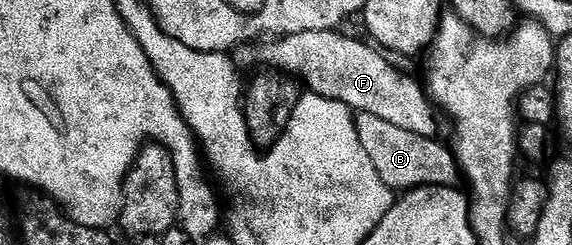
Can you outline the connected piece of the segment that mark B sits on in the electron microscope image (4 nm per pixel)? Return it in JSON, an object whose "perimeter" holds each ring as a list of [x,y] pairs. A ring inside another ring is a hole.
{"perimeter":[[[357,113],[354,119],[358,140],[362,140],[366,156],[370,156],[382,184],[389,186],[392,191],[407,192],[417,190],[420,186],[455,187],[461,181],[455,153],[449,147],[447,150],[440,140],[418,136],[418,132],[406,132],[406,128],[386,124],[386,120],[378,120],[378,116]]]}

